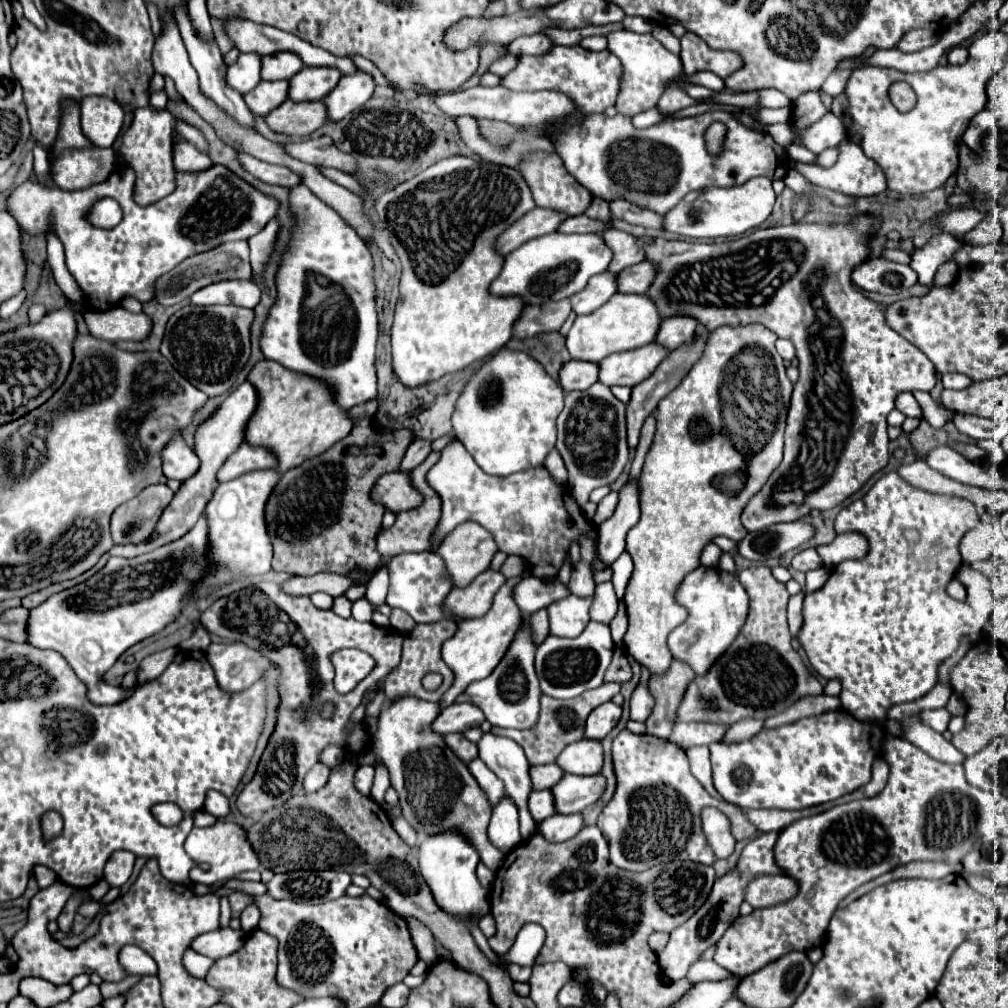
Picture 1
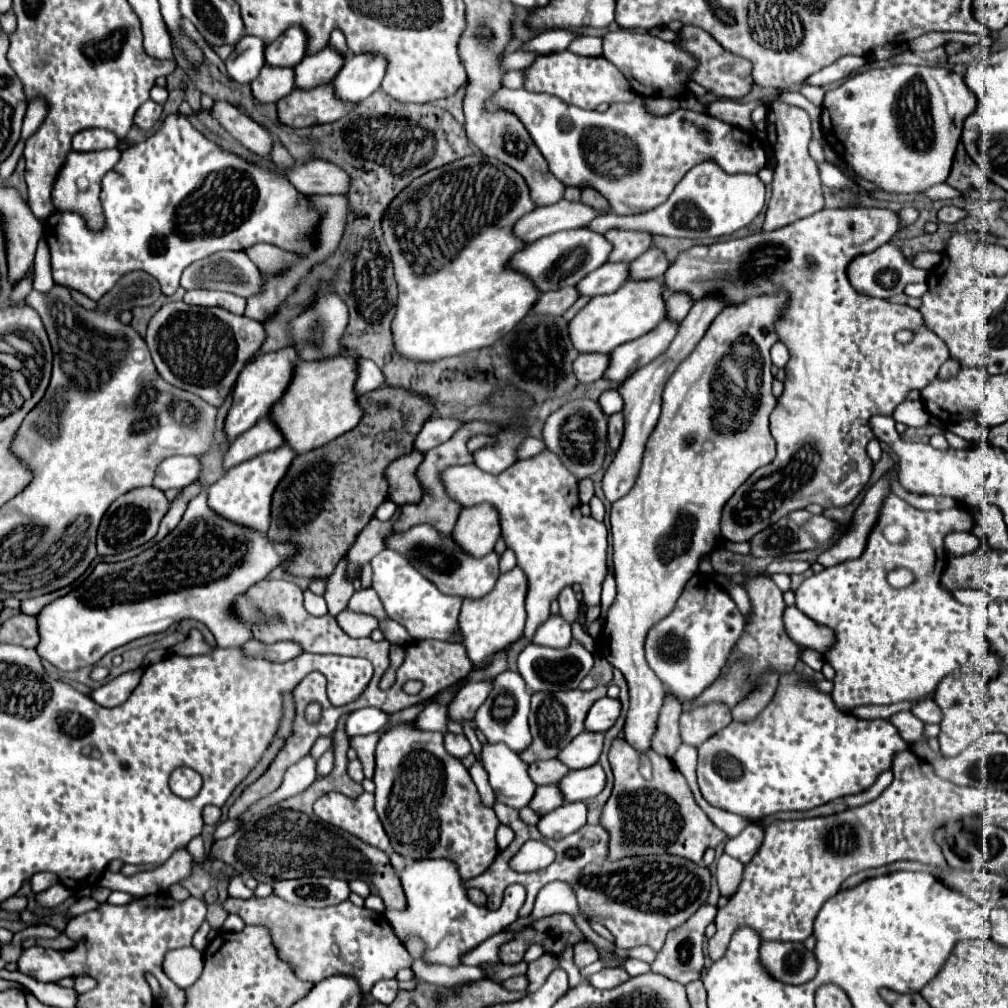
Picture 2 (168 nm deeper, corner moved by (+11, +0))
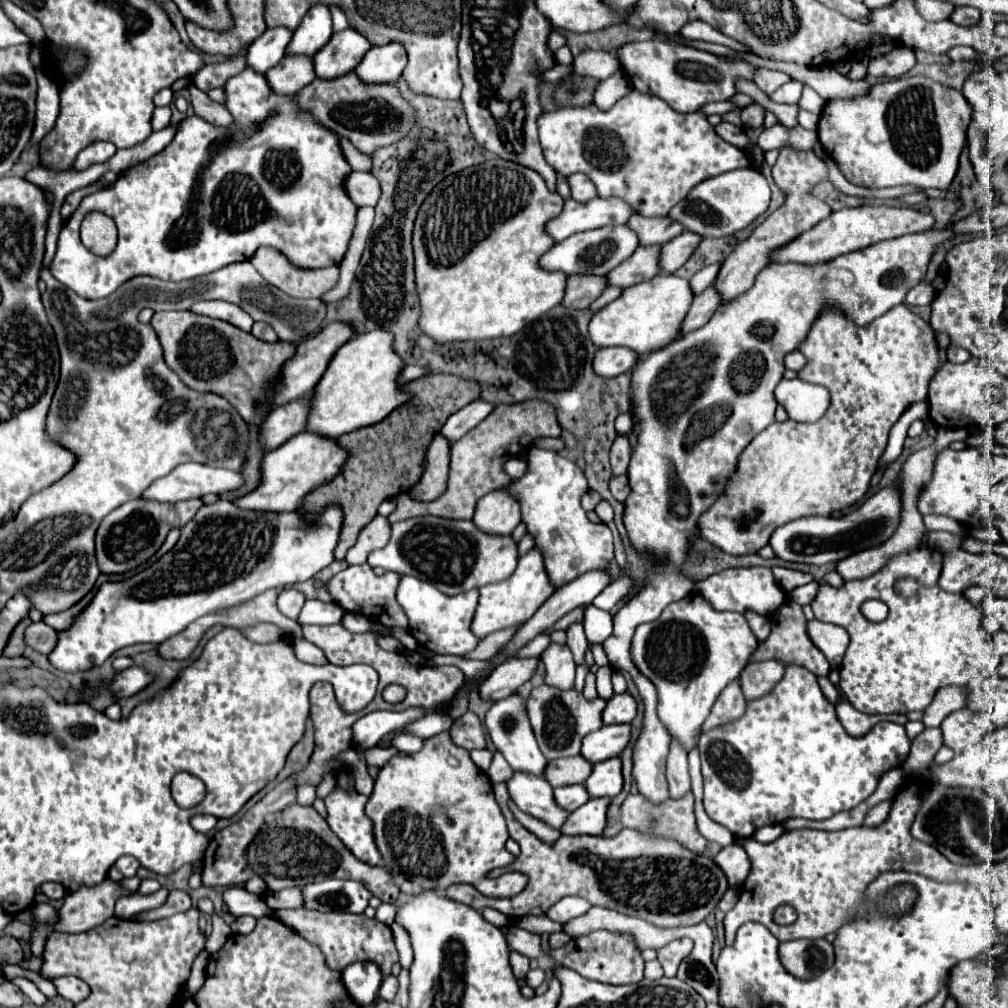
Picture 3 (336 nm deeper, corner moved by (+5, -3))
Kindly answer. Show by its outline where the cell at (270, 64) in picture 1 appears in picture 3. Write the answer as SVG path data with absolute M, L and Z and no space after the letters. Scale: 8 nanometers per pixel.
M313 6L299 28L293 32L293 38L285 50L285 54L297 54L297 56L313 56L317 54L331 38L331 12L327 6Z

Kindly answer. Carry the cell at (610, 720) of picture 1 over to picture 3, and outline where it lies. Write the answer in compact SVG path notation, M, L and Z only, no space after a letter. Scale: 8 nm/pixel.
M629 692L613 694L603 710L603 724L629 724L637 714L637 702Z

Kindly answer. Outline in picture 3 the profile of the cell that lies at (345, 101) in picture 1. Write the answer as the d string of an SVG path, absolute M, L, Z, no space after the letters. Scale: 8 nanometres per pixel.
M391 42L387 46L373 46L355 68L355 74L367 84L395 82L401 76L405 64L405 48L399 42Z

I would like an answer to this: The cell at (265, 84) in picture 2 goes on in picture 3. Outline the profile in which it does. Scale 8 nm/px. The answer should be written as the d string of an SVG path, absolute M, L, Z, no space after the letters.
M285 56L277 66L267 70L265 78L275 94L293 96L315 80L313 60L307 56Z

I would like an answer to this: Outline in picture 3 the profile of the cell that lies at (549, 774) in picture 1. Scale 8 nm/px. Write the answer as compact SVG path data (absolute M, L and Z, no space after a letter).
M583 756L559 758L547 764L547 770L543 772L543 776L553 788L559 788L559 786L583 784L591 774L591 768L593 768L591 762L587 762Z

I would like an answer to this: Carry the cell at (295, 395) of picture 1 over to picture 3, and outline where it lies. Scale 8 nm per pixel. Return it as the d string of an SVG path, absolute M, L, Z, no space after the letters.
M371 330L353 336L335 352L323 378L311 390L307 398L309 418L305 430L335 440L351 430L377 424L409 400L409 394L399 390L399 370L401 360L393 352L393 336L387 330Z

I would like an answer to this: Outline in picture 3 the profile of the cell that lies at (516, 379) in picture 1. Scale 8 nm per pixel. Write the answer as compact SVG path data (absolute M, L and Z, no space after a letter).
M511 458L503 464L503 470L511 476L511 480L517 480L527 471L527 461L522 458Z

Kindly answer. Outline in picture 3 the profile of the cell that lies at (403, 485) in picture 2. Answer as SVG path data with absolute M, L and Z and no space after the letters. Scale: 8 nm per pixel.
M437 434L427 448L421 480L409 490L409 496L421 502L439 498L447 488L447 470L449 470L449 442L441 434Z

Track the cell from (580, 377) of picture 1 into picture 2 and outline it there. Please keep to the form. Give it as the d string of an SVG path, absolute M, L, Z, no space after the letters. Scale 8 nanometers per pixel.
M581 353L577 357L577 363L573 363L575 375L581 383L593 383L601 379L607 367L609 367L609 355L603 353Z

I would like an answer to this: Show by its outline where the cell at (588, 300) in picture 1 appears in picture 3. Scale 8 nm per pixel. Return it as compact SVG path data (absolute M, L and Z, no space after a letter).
M639 246L627 262L621 262L611 274L607 274L609 286L629 288L633 284L651 280L655 274L659 274L659 246Z

